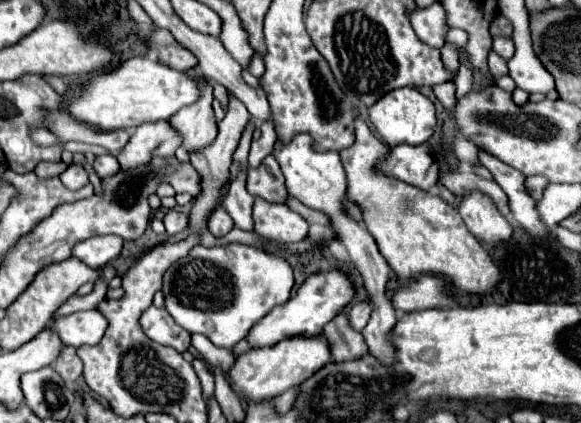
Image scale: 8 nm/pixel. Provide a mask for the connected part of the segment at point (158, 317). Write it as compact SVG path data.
M150 306L148 310L144 310L144 314L140 316L140 326L148 338L172 346L178 352L184 352L190 346L190 332L178 326L164 308Z

